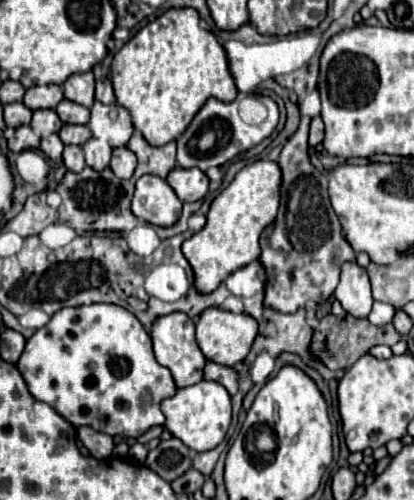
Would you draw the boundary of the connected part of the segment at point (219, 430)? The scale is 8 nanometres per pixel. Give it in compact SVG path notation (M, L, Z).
M201 380L199 384L179 388L175 396L165 398L161 402L161 410L167 418L165 428L179 438L187 448L195 452L213 450L217 444L223 442L229 422L231 422L231 396L219 382Z

